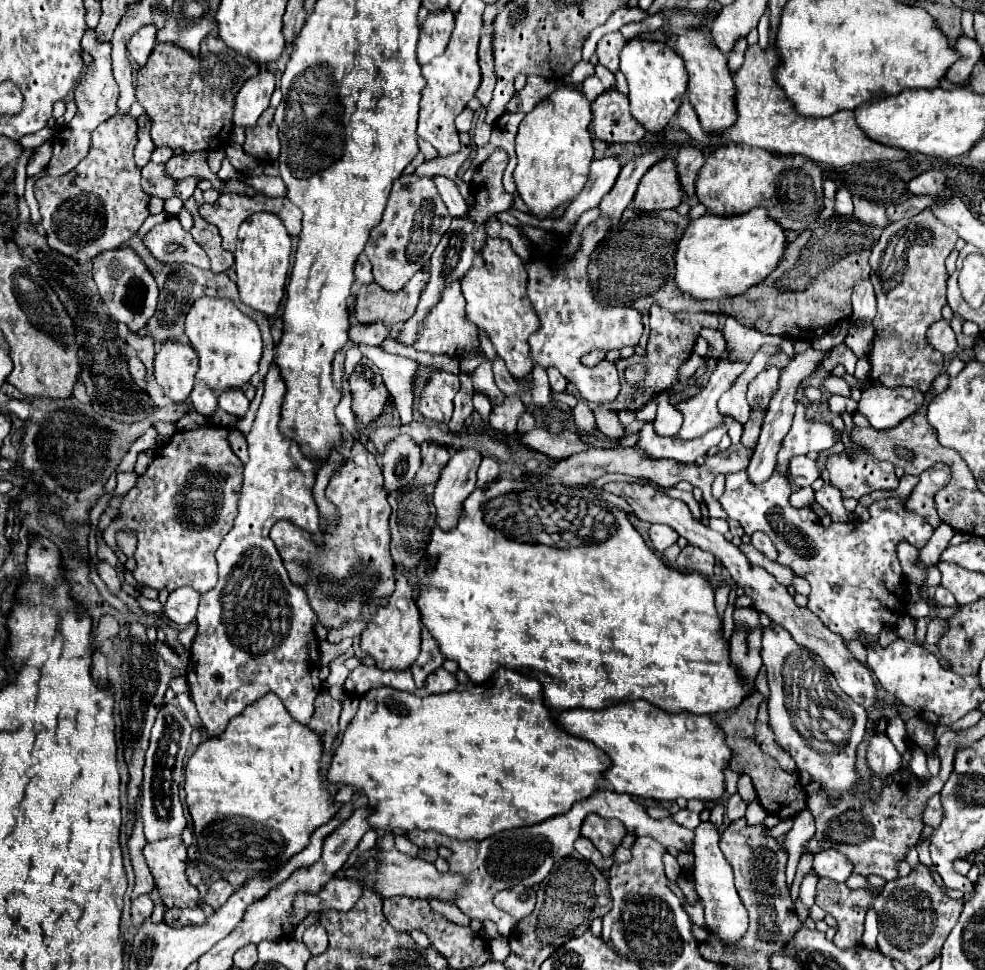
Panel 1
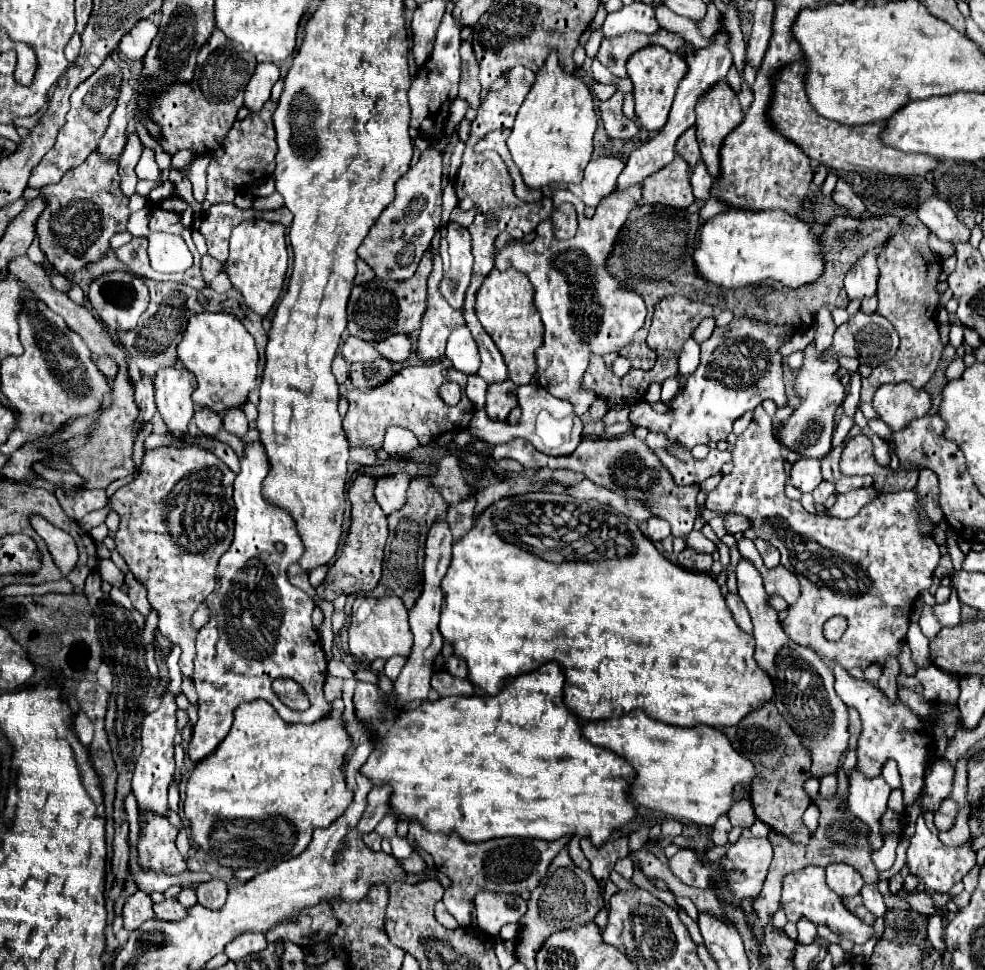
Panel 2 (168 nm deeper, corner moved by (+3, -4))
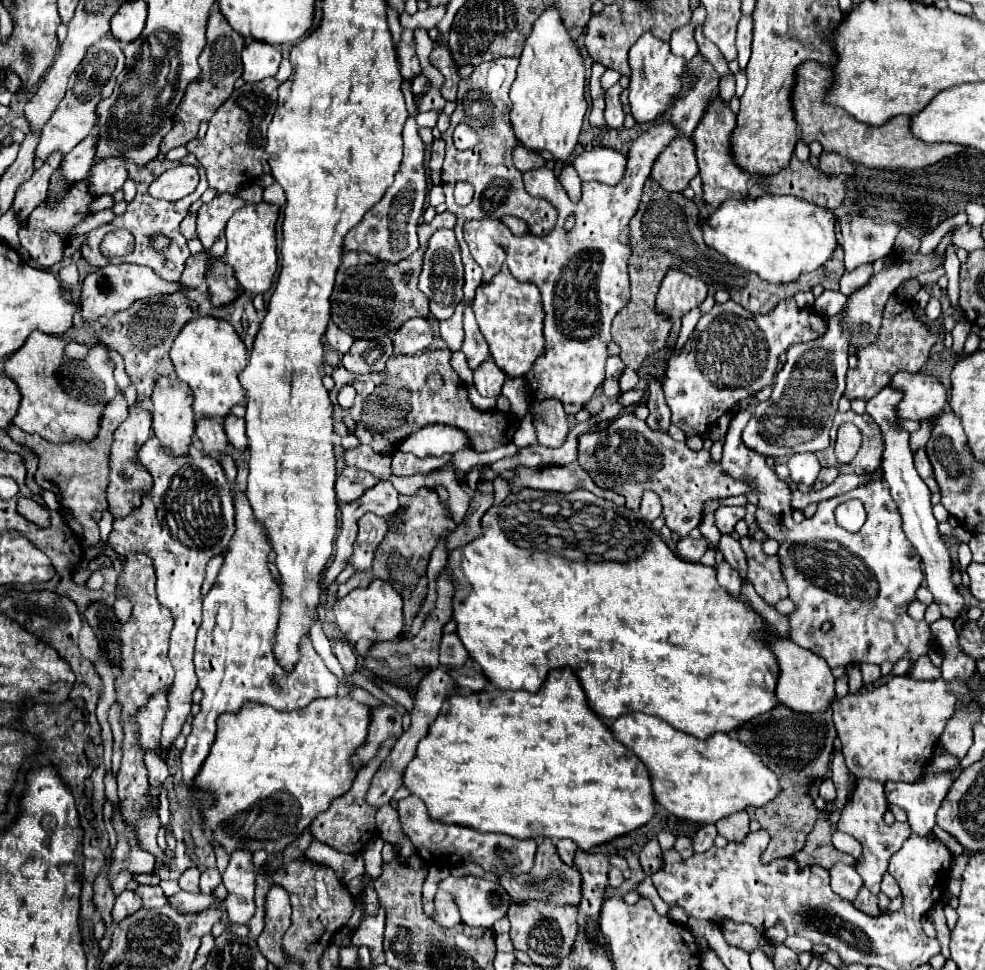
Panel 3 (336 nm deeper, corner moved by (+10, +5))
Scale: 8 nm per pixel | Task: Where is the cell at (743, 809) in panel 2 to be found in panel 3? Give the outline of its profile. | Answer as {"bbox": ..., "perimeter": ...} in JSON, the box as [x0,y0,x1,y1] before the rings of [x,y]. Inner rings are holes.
{"bbox":[716,811,748,841],"perimeter":[[[738,811],[722,821],[716,823],[718,835],[722,835],[726,841],[742,841],[748,835],[748,813]]]}

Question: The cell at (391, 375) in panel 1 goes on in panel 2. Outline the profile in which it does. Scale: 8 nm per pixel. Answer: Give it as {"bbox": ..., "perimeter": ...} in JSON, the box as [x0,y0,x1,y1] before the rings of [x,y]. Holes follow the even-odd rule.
{"bbox":[341,336,379,362],"perimeter":[[[347,336],[347,340],[341,346],[341,354],[347,362],[371,362],[379,358],[373,344],[367,344],[365,340],[359,340],[355,336]]]}

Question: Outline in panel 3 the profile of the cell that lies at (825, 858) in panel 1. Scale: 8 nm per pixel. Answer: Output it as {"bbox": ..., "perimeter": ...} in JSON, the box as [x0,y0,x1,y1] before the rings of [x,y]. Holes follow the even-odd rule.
{"bbox":[830,863,862,901],"perimeter":[[[836,863],[830,869],[830,883],[832,883],[832,891],[846,901],[854,901],[862,887],[860,875],[844,863]]]}

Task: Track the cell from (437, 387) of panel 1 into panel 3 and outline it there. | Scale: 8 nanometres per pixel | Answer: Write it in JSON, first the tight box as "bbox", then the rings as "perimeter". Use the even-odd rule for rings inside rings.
{"bbox":[330,349,518,455],"perimeter":[[[449,349],[426,351],[422,355],[400,355],[400,357],[392,355],[390,361],[386,363],[384,371],[368,373],[368,375],[356,375],[356,373],[350,373],[346,367],[338,365],[332,371],[332,379],[336,385],[330,391],[330,401],[334,403],[334,431],[338,435],[348,435],[344,417],[350,415],[356,421],[354,433],[360,439],[360,443],[370,445],[380,455],[392,455],[390,451],[394,447],[398,447],[400,441],[404,441],[414,431],[418,431],[426,425],[432,425],[432,423],[442,423],[442,425],[450,425],[450,427],[464,431],[468,437],[470,449],[474,449],[478,453],[496,449],[504,443],[510,443],[516,433],[516,427],[518,427],[516,415],[502,413],[498,409],[492,409],[492,411],[474,409],[468,399],[464,381],[456,375],[456,371],[450,365],[450,357]],[[410,369],[412,369],[412,375],[410,375]],[[432,373],[440,373],[444,379],[444,387],[438,391],[430,389],[424,381]],[[342,385],[352,385],[356,389],[356,401],[346,411],[336,401],[336,393]],[[404,387],[406,387],[406,395],[410,395],[408,413],[404,413]],[[374,437],[378,437],[378,439],[386,437],[388,441],[376,441]]]}

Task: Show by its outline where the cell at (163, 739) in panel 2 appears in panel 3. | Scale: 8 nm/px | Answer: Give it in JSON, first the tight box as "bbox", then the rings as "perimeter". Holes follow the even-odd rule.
{"bbox":[136,689,168,751],"perimeter":[[[168,689],[166,691],[158,691],[156,695],[152,695],[152,699],[148,701],[148,705],[144,709],[140,709],[140,713],[136,715],[136,723],[140,729],[140,737],[138,743],[140,747],[158,751],[158,739],[160,739],[160,729],[162,729],[162,721],[168,709]]]}

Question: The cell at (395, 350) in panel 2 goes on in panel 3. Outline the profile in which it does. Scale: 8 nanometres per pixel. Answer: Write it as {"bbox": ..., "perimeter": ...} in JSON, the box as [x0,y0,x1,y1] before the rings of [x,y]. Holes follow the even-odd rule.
{"bbox":[392,319,434,355],"perimeter":[[[410,319],[392,335],[392,341],[396,353],[414,355],[430,347],[434,341],[434,329],[428,319]]]}

